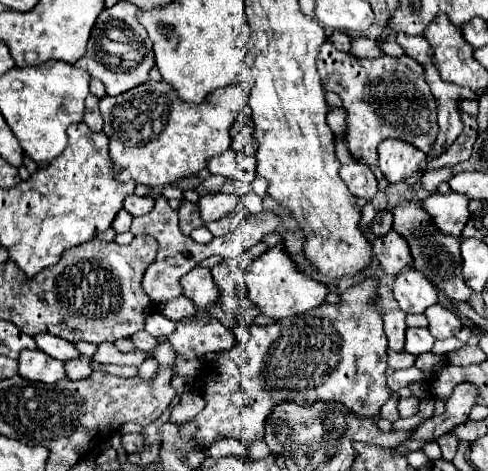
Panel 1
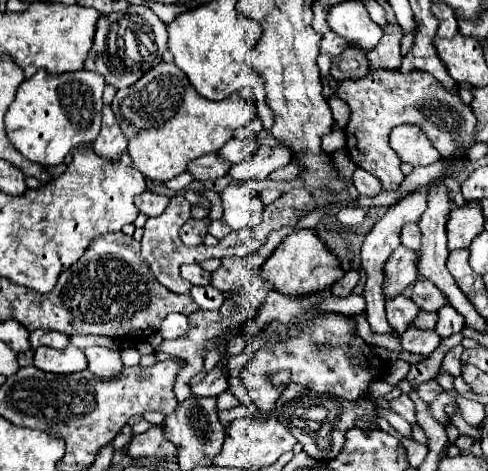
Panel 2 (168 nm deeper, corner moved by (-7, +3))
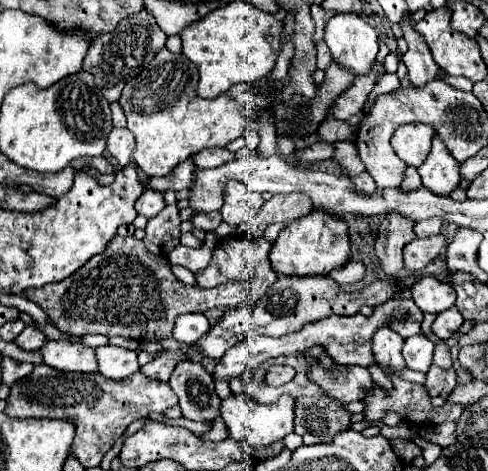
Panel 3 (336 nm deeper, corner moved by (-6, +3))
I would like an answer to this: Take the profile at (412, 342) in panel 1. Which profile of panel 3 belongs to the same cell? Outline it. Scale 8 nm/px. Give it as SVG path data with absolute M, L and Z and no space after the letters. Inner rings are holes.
M423 334L405 338L403 358L405 358L407 368L427 372L431 362L433 362L433 342Z

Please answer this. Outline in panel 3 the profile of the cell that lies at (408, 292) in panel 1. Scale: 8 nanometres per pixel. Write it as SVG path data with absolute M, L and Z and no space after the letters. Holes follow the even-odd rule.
M433 276L419 278L411 288L411 296L423 312L431 312L431 314L439 314L455 304L453 286L447 282L439 282Z

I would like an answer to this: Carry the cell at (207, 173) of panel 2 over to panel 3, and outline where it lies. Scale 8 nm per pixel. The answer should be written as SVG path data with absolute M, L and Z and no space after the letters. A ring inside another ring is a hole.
M189 158L187 162L181 162L175 170L171 170L171 174L163 176L163 178L149 178L149 188L157 190L157 192L165 192L165 190L185 190L191 188L191 182L195 182L195 162Z

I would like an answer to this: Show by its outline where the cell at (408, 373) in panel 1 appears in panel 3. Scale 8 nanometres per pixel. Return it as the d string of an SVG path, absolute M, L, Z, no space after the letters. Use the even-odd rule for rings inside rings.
M313 366L311 378L327 396L341 400L343 404L363 400L365 394L375 386L369 370L361 366L347 366L337 370L335 374L327 374L321 366Z

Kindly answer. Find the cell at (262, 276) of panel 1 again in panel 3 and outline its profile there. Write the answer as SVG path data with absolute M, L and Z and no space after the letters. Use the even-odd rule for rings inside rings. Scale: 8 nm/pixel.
M313 210L311 214L293 220L285 230L279 232L269 260L271 268L283 276L327 276L333 268L341 268L349 260L349 250L351 244L347 236L347 224L337 216Z

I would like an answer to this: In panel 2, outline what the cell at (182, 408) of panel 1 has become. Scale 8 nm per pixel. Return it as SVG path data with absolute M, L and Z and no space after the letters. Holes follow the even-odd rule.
M216 366L216 368L208 370L208 374L198 384L192 386L192 394L196 394L196 396L218 396L226 388L228 388L228 376L222 368Z

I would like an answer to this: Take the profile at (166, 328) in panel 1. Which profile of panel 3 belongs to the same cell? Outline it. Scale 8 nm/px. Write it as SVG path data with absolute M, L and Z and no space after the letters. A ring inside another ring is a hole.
M181 314L175 320L175 328L173 328L173 338L177 342L197 342L205 332L209 330L209 322L203 314Z

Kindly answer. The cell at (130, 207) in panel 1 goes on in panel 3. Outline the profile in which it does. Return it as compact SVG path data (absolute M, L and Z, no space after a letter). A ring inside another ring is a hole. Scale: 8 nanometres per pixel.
M145 190L139 200L135 202L135 208L145 218L155 218L165 208L165 198L157 190Z

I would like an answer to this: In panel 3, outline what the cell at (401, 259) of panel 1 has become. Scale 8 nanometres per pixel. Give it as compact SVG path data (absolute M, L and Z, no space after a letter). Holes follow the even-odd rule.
M427 218L427 220L421 220L421 222L415 222L413 226L413 232L417 238L427 238L427 236L433 236L433 234L439 234L439 228L441 228L441 218Z

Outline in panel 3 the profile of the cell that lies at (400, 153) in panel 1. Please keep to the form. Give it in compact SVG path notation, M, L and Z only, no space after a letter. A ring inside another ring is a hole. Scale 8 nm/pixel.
M403 124L395 130L391 146L405 164L419 168L423 164L423 158L427 158L431 152L433 134L435 130L427 124Z

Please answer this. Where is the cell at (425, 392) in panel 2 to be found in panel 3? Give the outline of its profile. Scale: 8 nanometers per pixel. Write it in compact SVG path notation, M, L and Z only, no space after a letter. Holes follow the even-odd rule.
M431 366L427 372L427 380L425 380L425 388L429 392L429 396L441 396L447 400L447 396L455 390L457 382L455 382L455 370L443 370L437 366Z

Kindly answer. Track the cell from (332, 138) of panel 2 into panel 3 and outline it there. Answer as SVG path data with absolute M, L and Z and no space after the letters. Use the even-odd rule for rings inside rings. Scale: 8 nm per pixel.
M231 2L179 32L183 54L199 70L197 94L201 98L217 98L239 82L255 84L265 78L275 68L277 54L281 52L281 30L283 22L273 14L259 10L249 2Z

